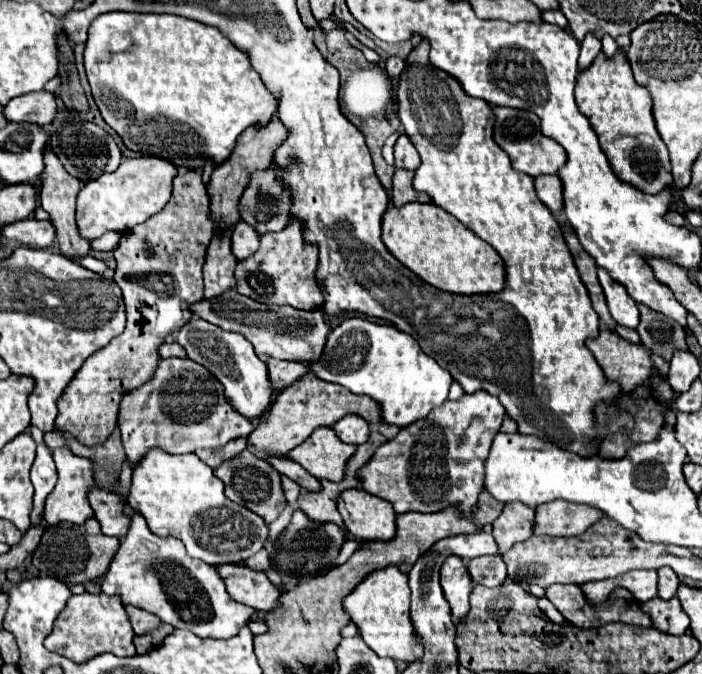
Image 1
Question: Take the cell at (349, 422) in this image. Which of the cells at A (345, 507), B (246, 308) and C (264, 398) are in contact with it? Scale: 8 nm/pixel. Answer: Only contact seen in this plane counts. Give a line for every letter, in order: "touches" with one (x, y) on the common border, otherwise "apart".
A: apart
B: apart
C: apart

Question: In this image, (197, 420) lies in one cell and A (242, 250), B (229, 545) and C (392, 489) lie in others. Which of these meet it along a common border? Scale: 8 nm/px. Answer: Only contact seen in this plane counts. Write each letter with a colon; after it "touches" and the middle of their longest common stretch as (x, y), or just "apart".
A: apart
B: touches (164, 451)
C: apart

